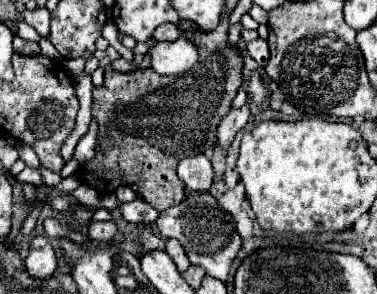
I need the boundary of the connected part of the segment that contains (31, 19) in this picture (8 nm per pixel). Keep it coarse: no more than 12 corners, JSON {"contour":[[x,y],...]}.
{"contour":[[36,8],[22,12],[22,20],[40,36],[50,32],[50,11]]}

